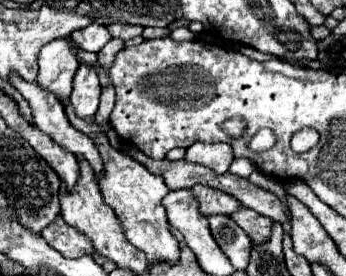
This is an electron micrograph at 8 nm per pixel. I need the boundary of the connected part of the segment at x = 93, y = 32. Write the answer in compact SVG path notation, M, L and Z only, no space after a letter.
M90 24L82 30L74 30L74 34L70 34L70 38L88 52L100 52L108 42L110 42L110 34L106 30L106 26L100 24Z

